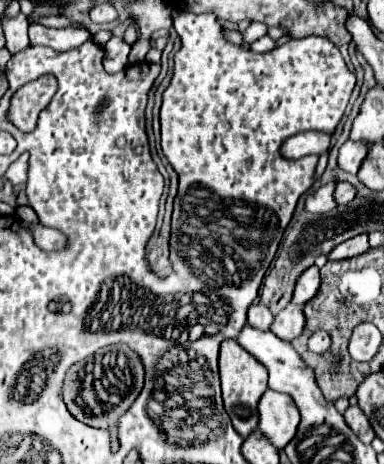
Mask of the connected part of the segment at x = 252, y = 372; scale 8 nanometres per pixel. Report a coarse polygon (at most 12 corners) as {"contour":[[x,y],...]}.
{"contour":[[235,340],[219,350],[225,410],[245,438],[257,428],[267,368]]}

